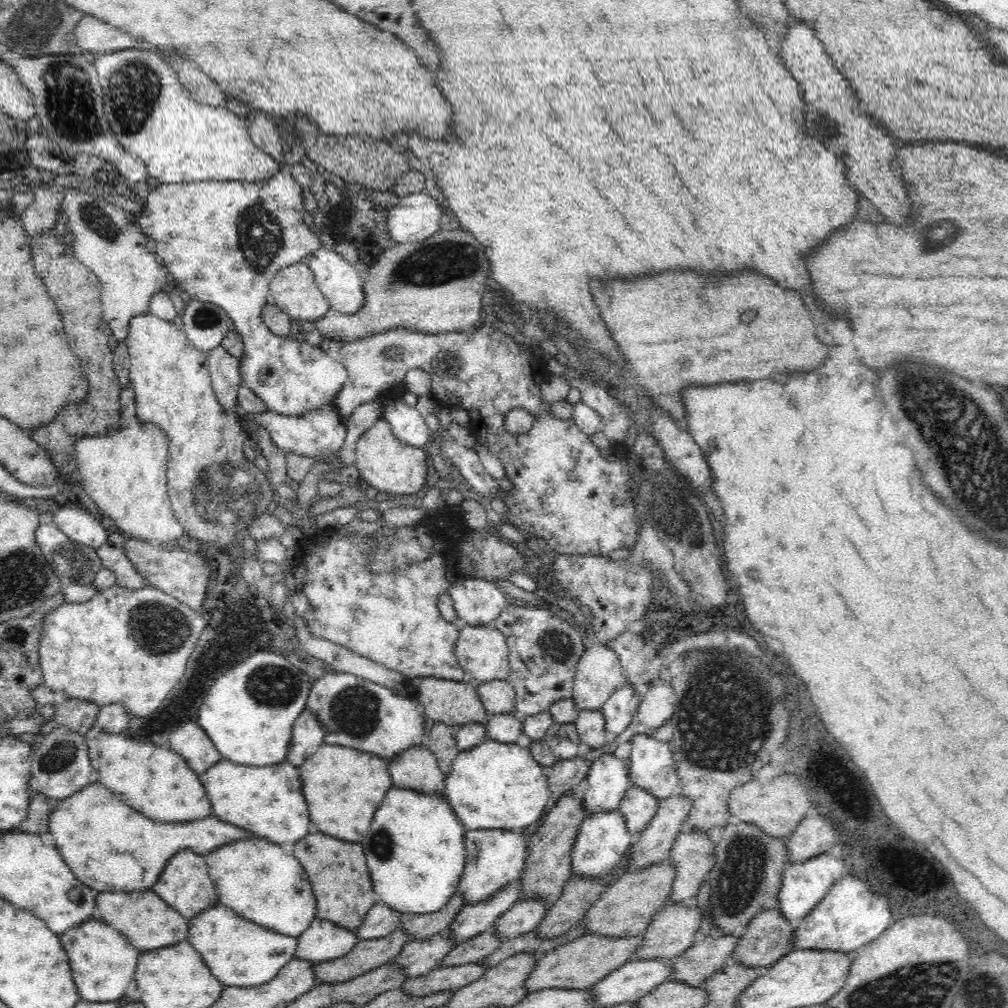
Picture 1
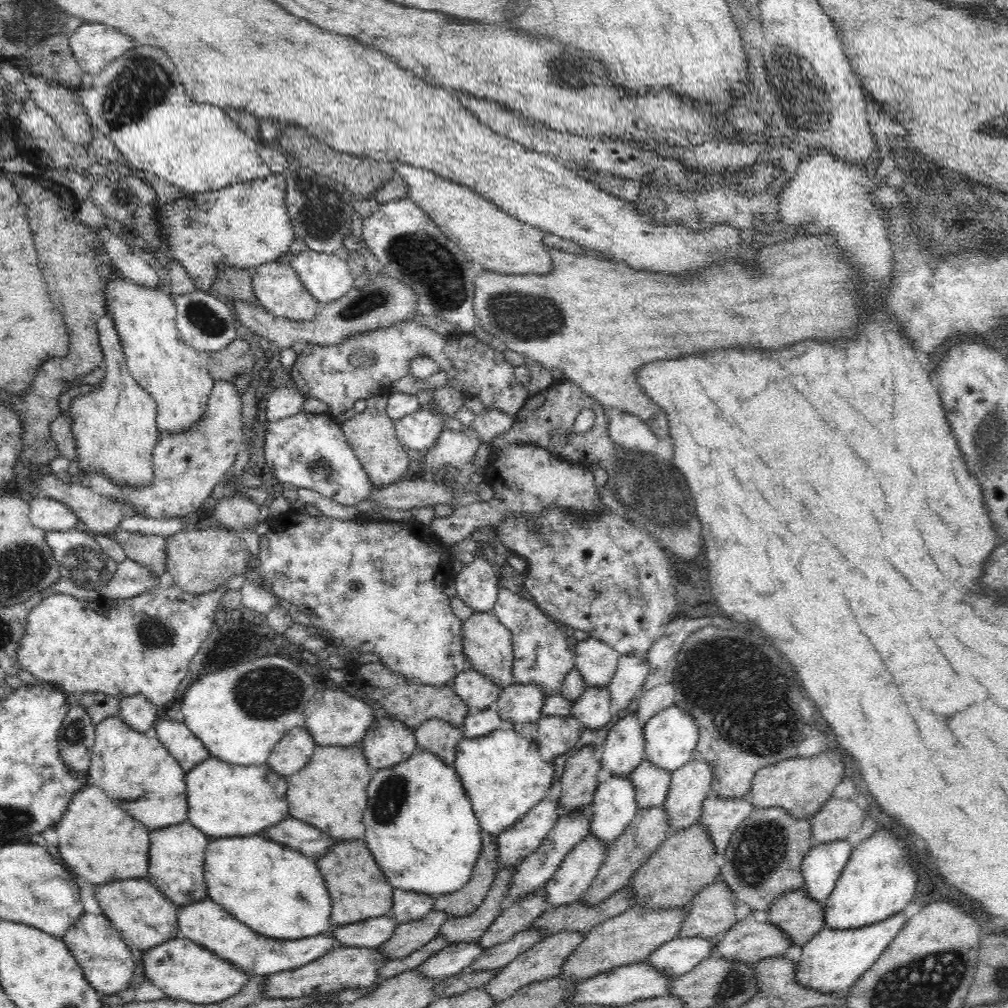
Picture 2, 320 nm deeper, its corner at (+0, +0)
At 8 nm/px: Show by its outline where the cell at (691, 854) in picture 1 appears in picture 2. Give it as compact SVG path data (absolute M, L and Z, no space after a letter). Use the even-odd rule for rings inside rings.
M710 794L702 804L700 823L708 831L714 847L718 866L725 863L725 850L738 826L752 814L754 805L748 797L726 798Z

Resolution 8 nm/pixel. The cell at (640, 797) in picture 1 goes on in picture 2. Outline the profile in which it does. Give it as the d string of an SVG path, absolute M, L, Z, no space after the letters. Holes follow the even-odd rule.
M645 758L630 774L638 808L664 807L670 790L671 772Z

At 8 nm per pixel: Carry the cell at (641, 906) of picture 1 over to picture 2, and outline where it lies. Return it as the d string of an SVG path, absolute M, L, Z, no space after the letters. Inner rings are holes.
M700 821L685 829L669 830L667 839L662 842L654 855L636 870L629 881L634 896L632 903L650 909L684 907L702 888L716 882L720 866L716 864L716 847Z

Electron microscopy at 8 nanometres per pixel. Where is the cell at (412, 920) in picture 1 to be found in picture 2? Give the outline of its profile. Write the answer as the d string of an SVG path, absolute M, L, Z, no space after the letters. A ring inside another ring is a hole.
M482 831L481 841L483 850L474 866L474 870L470 880L456 892L450 894L441 894L434 896L433 910L446 912L446 916L462 916L474 912L486 900L490 888L498 874L500 863L498 863L498 836Z

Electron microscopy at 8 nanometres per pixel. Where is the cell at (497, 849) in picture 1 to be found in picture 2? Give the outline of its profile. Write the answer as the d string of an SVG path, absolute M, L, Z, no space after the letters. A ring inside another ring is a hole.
M543 798L498 836L498 866L518 866L544 842L559 819L559 801Z

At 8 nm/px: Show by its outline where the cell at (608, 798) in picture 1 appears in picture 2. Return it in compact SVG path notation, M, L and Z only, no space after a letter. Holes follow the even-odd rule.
M624 714L609 730L600 763L611 775L630 776L645 759L643 726L637 714Z

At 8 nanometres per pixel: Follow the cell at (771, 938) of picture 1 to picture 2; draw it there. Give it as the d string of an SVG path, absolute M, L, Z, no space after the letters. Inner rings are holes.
M792 889L769 906L769 921L784 931L792 944L803 947L826 924L824 907L806 889Z

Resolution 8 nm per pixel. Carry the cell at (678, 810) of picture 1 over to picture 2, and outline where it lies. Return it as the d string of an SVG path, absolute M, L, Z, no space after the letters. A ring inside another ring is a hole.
M693 758L671 772L670 790L664 804L670 830L685 829L700 821L702 804L711 794L712 765L702 758Z

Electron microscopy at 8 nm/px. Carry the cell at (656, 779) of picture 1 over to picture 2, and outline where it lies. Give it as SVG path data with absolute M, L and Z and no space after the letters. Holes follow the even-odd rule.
M676 703L656 714L643 726L642 732L646 743L645 758L652 761L654 765L674 772L694 758L693 753L698 742L698 725L694 718L679 708Z

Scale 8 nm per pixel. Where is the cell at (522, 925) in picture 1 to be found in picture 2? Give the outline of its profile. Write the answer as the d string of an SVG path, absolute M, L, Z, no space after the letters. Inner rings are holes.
M594 835L578 842L544 887L548 904L560 906L582 898L596 878L607 848Z

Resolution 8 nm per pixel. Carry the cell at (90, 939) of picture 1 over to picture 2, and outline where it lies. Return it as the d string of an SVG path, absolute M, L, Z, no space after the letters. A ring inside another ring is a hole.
M81 914L78 920L70 925L62 939L82 967L86 980L101 996L113 995L130 986L137 967L132 957L132 949L126 944L120 932L108 922L106 916Z

